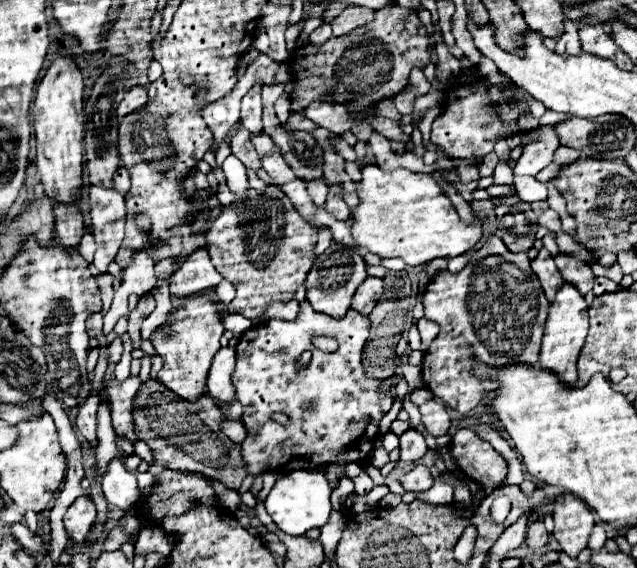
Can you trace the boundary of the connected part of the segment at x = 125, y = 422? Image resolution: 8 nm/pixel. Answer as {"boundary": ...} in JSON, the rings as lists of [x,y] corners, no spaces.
{"boundary":[[[130,375],[124,381],[110,379],[104,381],[104,395],[112,405],[112,427],[116,435],[124,435],[130,441],[136,441],[134,423],[132,423],[132,397],[140,387],[140,377]]]}

